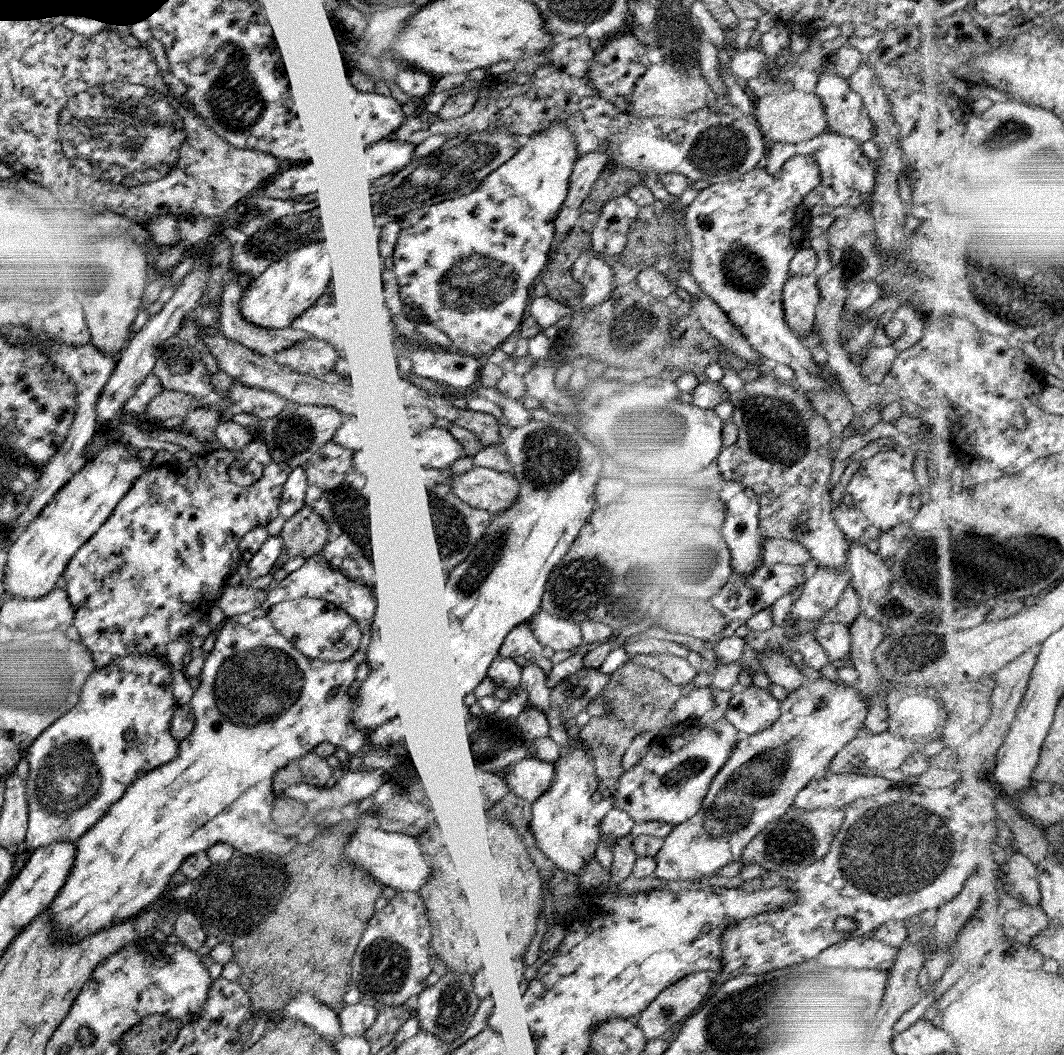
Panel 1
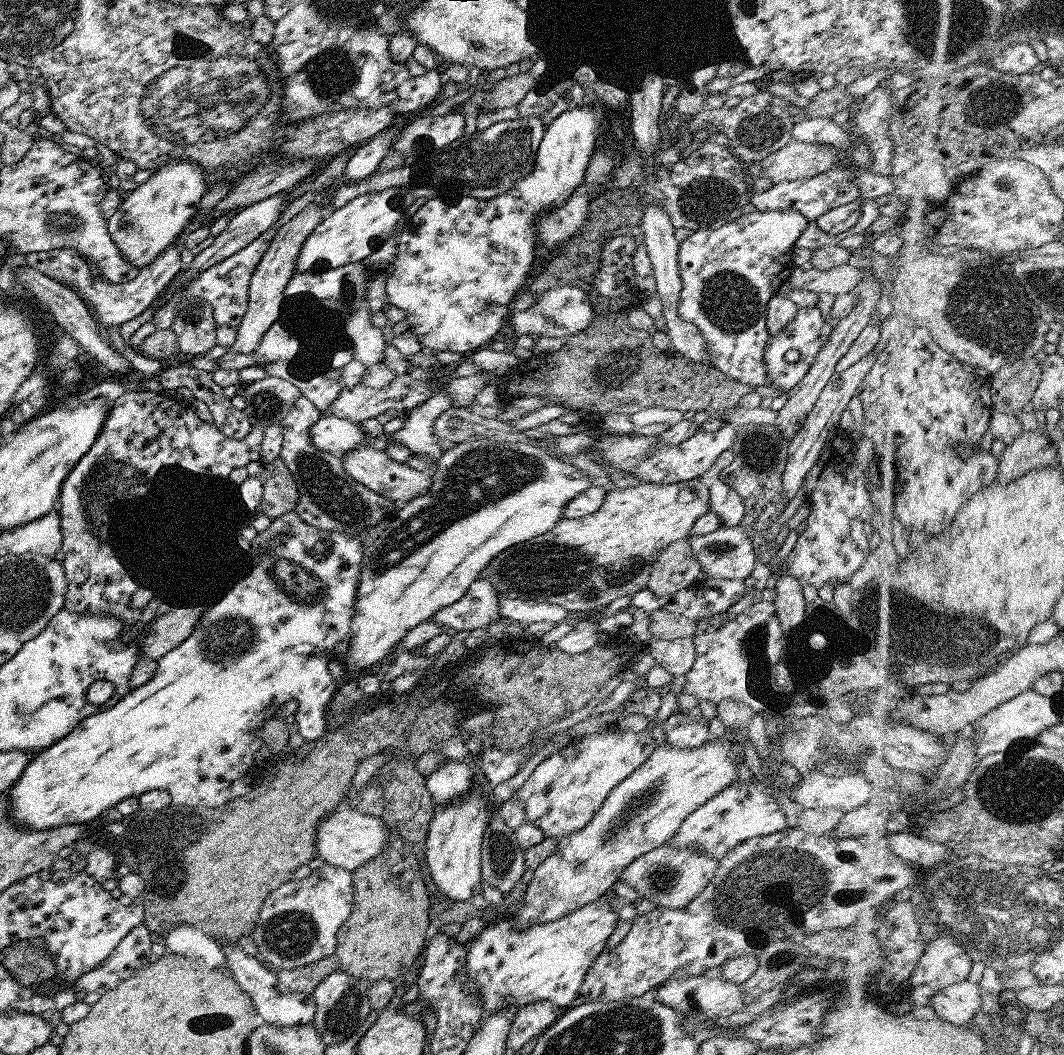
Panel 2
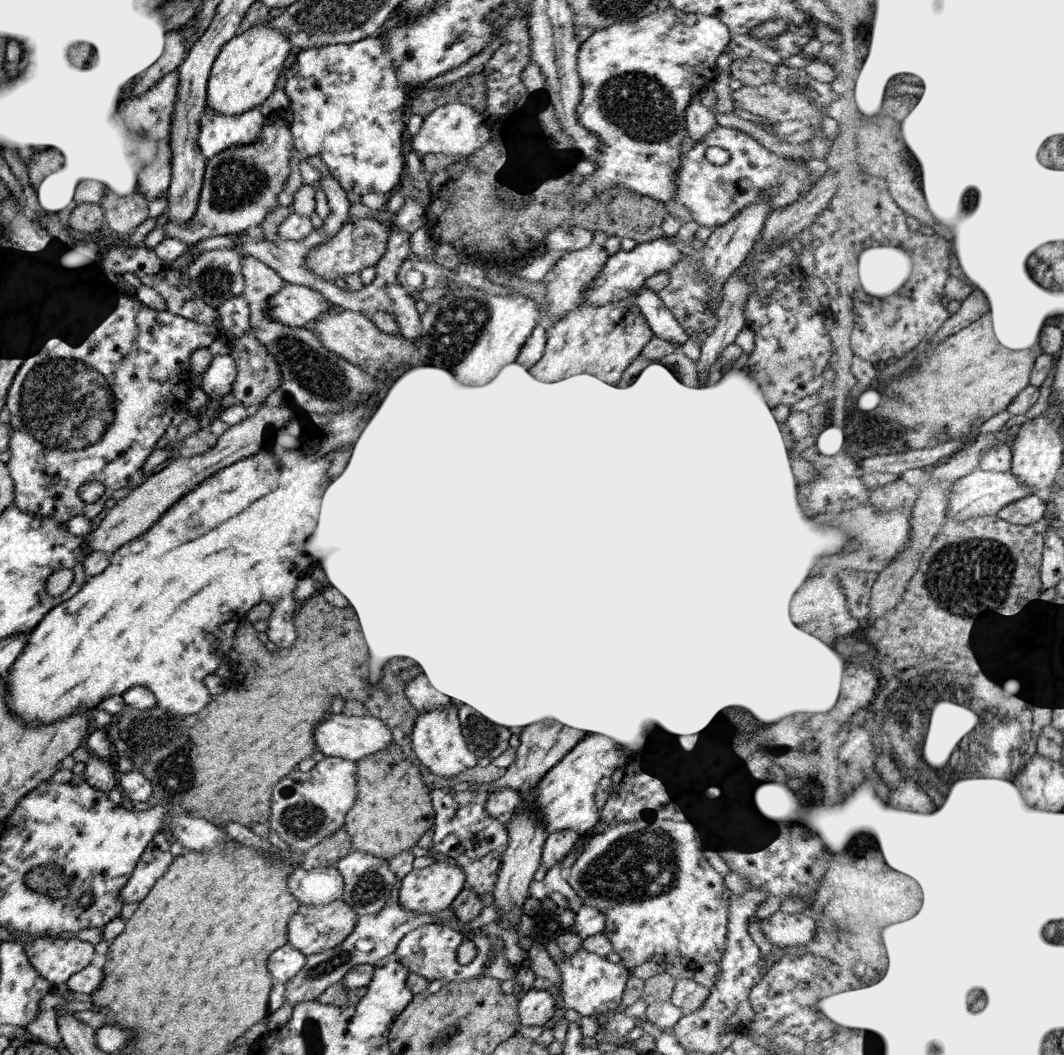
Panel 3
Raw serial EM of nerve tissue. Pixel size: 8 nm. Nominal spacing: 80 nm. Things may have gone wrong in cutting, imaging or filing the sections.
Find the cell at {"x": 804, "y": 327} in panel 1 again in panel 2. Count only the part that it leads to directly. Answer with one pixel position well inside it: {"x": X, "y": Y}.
{"x": 779, "y": 313}

